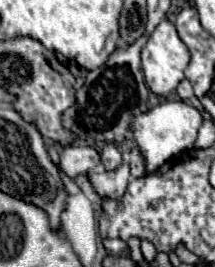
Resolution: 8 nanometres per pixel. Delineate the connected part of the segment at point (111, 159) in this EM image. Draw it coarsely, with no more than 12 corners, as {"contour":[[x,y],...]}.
{"contour":[[112,143],[102,147],[104,169],[122,163],[122,155]]}

